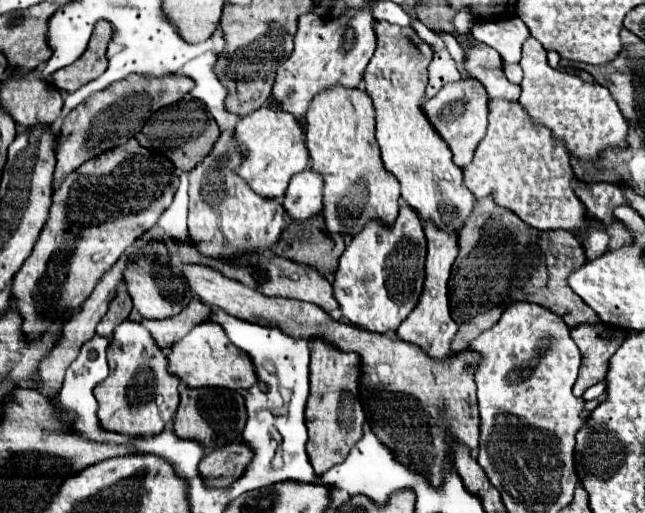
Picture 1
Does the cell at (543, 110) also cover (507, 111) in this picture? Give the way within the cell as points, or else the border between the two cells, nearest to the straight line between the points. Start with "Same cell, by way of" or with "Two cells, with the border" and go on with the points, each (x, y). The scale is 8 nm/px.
Two cells, with the border (519, 102), (527, 112), (527, 117), (530, 117), (532, 124), (545, 126), (550, 130), (551, 137), (566, 147), (570, 158)

